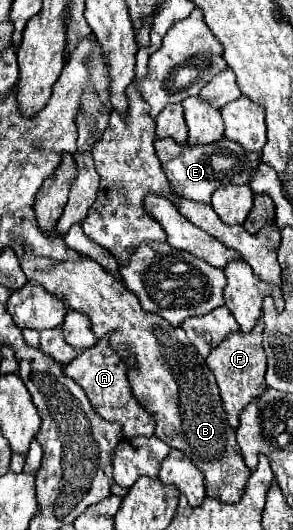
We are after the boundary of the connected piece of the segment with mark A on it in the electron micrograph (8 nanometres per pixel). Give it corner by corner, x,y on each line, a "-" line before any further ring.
98,340
92,348
82,350
70,364
64,366
64,376
72,378
76,384
80,384
80,388
84,388
94,410
104,420
120,422
122,434
128,440
134,436
152,436
154,426
156,426
156,422
152,420
152,414
146,412
146,408
142,408
132,394
132,388
130,388
128,376
126,376
130,364
132,364
132,360
122,362
116,356
116,352
112,352
112,348
108,348
108,344
104,344
104,340

